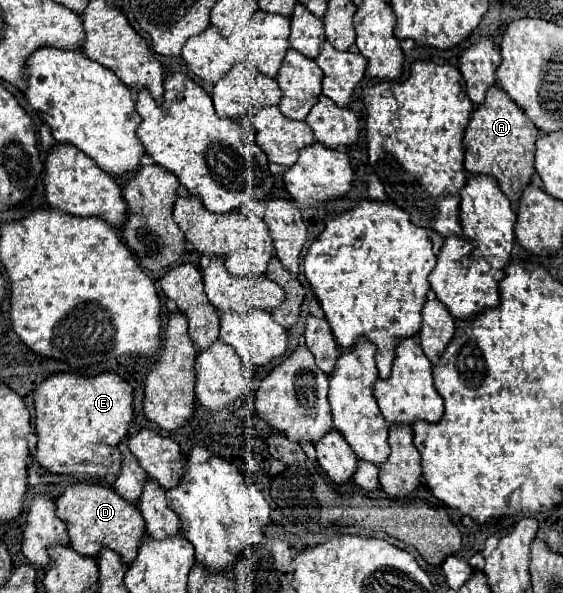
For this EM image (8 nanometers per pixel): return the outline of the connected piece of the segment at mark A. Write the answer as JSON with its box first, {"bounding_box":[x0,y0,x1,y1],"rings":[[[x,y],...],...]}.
{"bounding_box":[464,85,540,203],"rings":[[[492,85],[486,91],[484,103],[476,105],[472,111],[470,123],[464,131],[464,169],[470,173],[486,173],[496,177],[502,193],[512,203],[518,203],[522,189],[526,183],[530,183],[534,173],[534,141],[538,133],[540,131],[510,99],[510,95],[502,87]]]}

